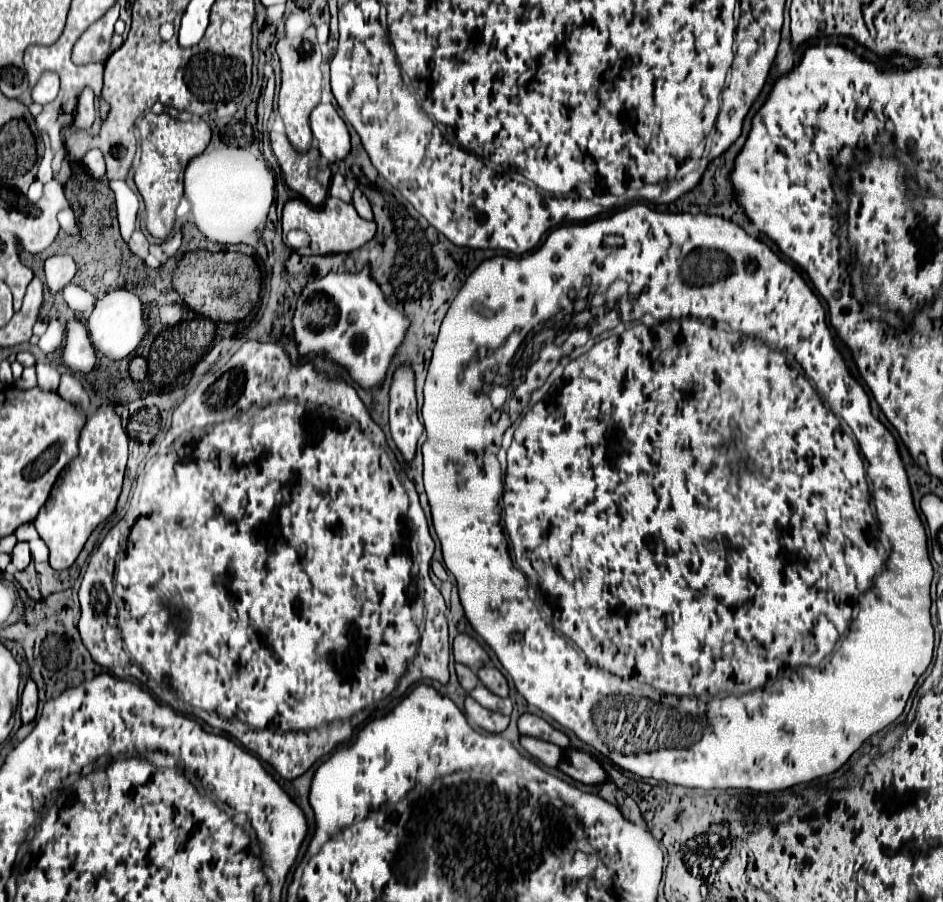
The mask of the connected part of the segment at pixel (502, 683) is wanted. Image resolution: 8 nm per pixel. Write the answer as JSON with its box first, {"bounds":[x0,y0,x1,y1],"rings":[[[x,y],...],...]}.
{"bounds":[478,666,508,698],"rings":[[[484,666],[484,668],[478,670],[478,678],[490,692],[494,692],[494,694],[498,694],[502,698],[508,696],[508,682],[506,682],[506,678],[502,676],[502,672],[498,668]]]}

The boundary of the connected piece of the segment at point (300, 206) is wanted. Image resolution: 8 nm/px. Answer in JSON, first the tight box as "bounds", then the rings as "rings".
{"bounds":[282,196,376,256],"rings":[[[328,196],[322,206],[312,206],[302,198],[294,198],[284,204],[282,230],[284,230],[284,236],[290,230],[304,230],[310,236],[310,246],[298,248],[298,252],[312,256],[312,254],[338,254],[338,252],[356,250],[376,234],[376,224],[360,218],[352,204],[340,202],[338,198],[332,198],[332,196]]]}

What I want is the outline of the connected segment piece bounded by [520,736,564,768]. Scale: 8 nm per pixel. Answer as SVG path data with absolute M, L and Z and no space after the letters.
M522 736L520 738L520 744L536 758L540 760L542 764L550 766L550 768L558 768L558 764L562 762L564 758L564 750L556 744L550 744L550 742L540 742L536 738L528 738L528 736Z

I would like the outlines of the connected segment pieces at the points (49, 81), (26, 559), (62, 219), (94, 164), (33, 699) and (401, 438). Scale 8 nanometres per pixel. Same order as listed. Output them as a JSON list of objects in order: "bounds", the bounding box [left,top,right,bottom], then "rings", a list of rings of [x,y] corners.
[{"bounds":[32,72,60,104],"rings":[[[44,72],[36,86],[32,88],[32,100],[36,104],[48,104],[58,96],[60,90],[60,80],[56,72]]]},{"bounds":[10,542,30,570],"rings":[[[18,542],[10,554],[12,558],[12,566],[16,570],[24,570],[28,564],[30,564],[30,548],[26,542]]]},{"bounds":[58,208,80,236],"rings":[[[70,208],[60,210],[60,214],[58,214],[58,222],[60,222],[60,226],[62,226],[62,230],[64,230],[66,234],[72,234],[72,236],[78,236],[78,234],[80,234],[76,216],[74,216],[74,212],[72,212]]]},{"bounds":[82,150,106,178],"rings":[[[90,150],[90,152],[84,156],[82,164],[84,164],[84,168],[86,168],[90,174],[94,174],[96,178],[100,178],[100,176],[106,172],[104,158],[102,158],[100,150]]]},{"bounds":[20,680,38,724],"rings":[[[28,680],[26,688],[22,692],[22,700],[20,700],[20,718],[22,718],[22,724],[28,724],[28,722],[34,720],[36,706],[38,706],[38,690],[36,690],[36,684],[32,680]]]},{"bounds":[390,368,424,462],"rings":[[[398,368],[390,388],[390,430],[396,448],[402,452],[404,462],[412,462],[418,438],[424,428],[416,414],[414,374],[410,368]]]}]

